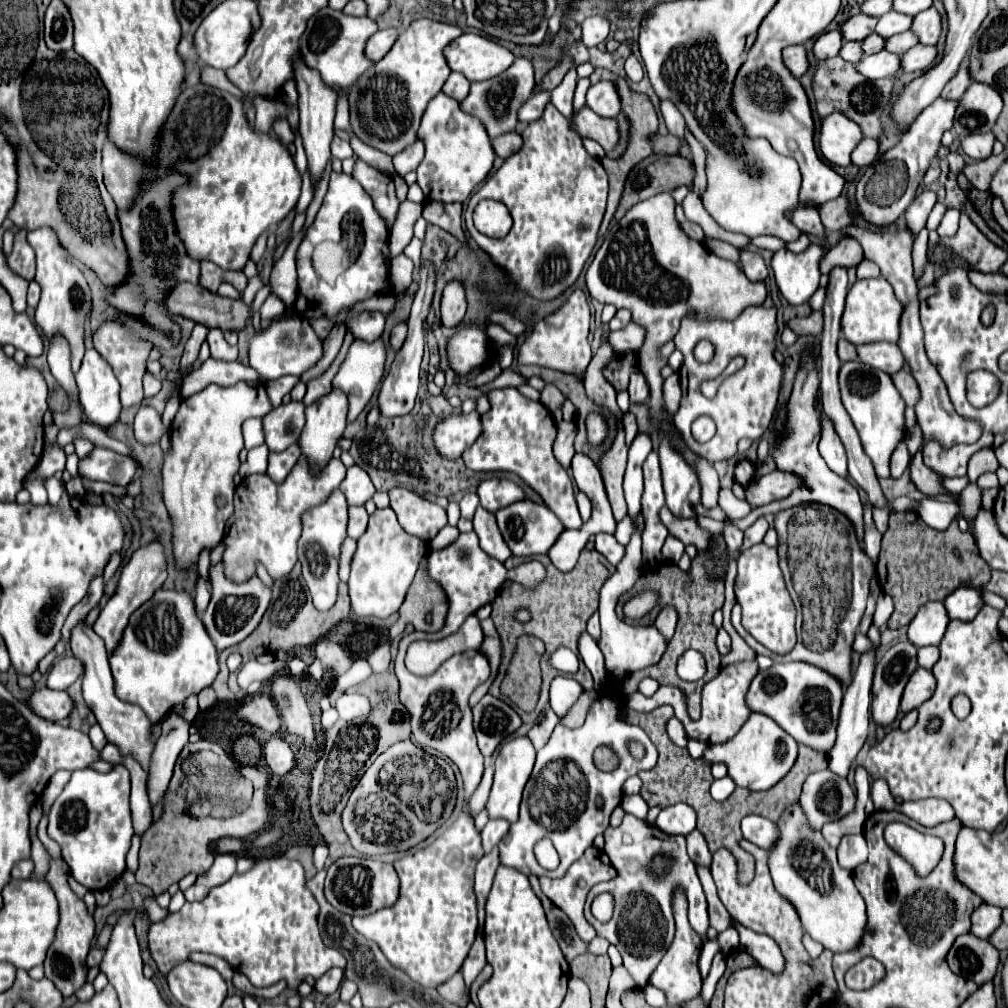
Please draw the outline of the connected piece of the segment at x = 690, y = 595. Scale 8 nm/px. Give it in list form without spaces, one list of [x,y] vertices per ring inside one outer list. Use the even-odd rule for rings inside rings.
[[[697,556],[693,560],[693,568],[689,574],[681,572],[679,566],[675,564],[667,564],[667,562],[661,562],[657,564],[655,568],[645,568],[643,576],[639,578],[637,582],[637,592],[643,592],[643,590],[655,590],[659,594],[659,606],[675,606],[679,610],[679,622],[677,622],[677,630],[673,634],[673,638],[669,640],[669,646],[667,646],[667,652],[663,654],[663,658],[659,660],[659,664],[651,666],[651,668],[645,668],[645,670],[639,670],[631,676],[627,676],[621,684],[621,692],[623,694],[631,694],[637,690],[637,684],[649,676],[649,678],[655,678],[661,686],[679,686],[683,692],[685,692],[685,698],[687,698],[687,712],[693,720],[698,720],[701,716],[701,686],[707,682],[707,680],[713,680],[717,674],[719,674],[719,668],[721,668],[721,656],[715,648],[715,636],[717,636],[717,628],[713,626],[713,612],[717,608],[723,606],[723,580],[709,580],[707,574],[703,572],[703,566],[701,566],[703,558]],[[689,648],[695,648],[697,652],[701,652],[707,660],[707,674],[705,678],[694,682],[688,682],[681,680],[675,672],[675,666],[677,666],[677,658],[689,650]]]

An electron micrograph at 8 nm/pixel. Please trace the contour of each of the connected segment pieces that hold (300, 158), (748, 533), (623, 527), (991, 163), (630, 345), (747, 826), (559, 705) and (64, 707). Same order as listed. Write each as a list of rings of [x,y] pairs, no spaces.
[[[299,132],[295,133],[294,145],[296,147],[296,153],[294,156],[295,165],[297,167],[298,172],[302,176],[305,170],[307,169],[307,157],[303,148],[302,138]]]
[[[757,518],[757,522],[751,524],[751,526],[743,532],[743,546],[739,548],[739,552],[747,550],[747,548],[751,548],[751,546],[755,546],[755,544],[759,544],[759,542],[763,540],[767,528],[769,528],[767,520],[765,520],[765,518]]]
[[[629,516],[627,518],[623,518],[619,524],[617,524],[617,528],[615,528],[615,540],[619,542],[619,544],[627,544],[627,540],[631,538],[631,528],[643,528],[643,518],[641,516],[637,516],[637,520],[631,520]]]
[[[991,154],[989,158],[981,160],[981,162],[969,162],[963,168],[963,174],[967,176],[967,180],[971,182],[971,186],[979,192],[985,192],[989,188],[989,180],[995,174],[995,170],[999,168],[999,164],[1003,164],[1003,158],[1007,158],[1007,154]]]
[[[629,322],[625,328],[617,332],[607,334],[607,342],[613,348],[613,352],[637,352],[639,344],[643,344],[643,328],[639,328],[635,322]]]
[[[745,816],[741,822],[741,832],[745,840],[761,848],[769,848],[777,836],[775,824],[771,820],[763,820],[763,816]]]
[[[557,676],[551,682],[551,708],[555,708],[555,712],[557,712],[559,718],[563,714],[567,714],[567,710],[575,704],[575,700],[579,698],[581,692],[583,692],[583,688],[573,678]]]
[[[37,688],[27,698],[27,706],[43,720],[59,722],[67,718],[73,710],[73,700],[67,692],[57,692],[49,688]]]

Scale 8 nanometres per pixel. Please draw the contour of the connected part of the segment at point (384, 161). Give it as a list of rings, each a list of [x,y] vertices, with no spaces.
[[[351,136],[349,144],[351,144],[355,156],[361,158],[363,162],[367,162],[369,166],[381,170],[381,172],[387,174],[387,176],[393,176],[393,174],[395,174],[395,170],[393,170],[393,162],[391,162],[391,156],[387,156],[385,152],[379,152],[379,150],[375,150],[375,148],[363,144],[357,136]]]

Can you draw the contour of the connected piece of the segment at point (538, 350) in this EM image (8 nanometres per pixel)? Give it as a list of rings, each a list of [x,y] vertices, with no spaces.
[[[575,290],[555,314],[535,324],[533,332],[519,346],[517,364],[535,364],[565,374],[585,372],[585,368],[591,362],[591,346],[587,336],[589,336],[589,304],[583,290]]]

